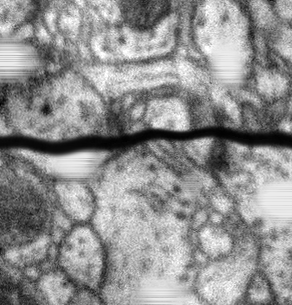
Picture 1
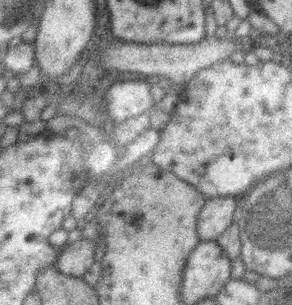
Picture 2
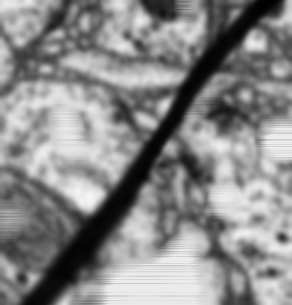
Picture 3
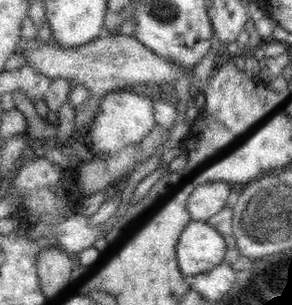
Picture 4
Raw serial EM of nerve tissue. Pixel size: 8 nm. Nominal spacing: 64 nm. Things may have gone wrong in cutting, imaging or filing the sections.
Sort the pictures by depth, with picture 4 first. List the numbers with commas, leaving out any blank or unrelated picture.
4, 1, 2, 3

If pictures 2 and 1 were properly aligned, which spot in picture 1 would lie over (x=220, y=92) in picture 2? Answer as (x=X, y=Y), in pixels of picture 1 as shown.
(x=71, y=110)

